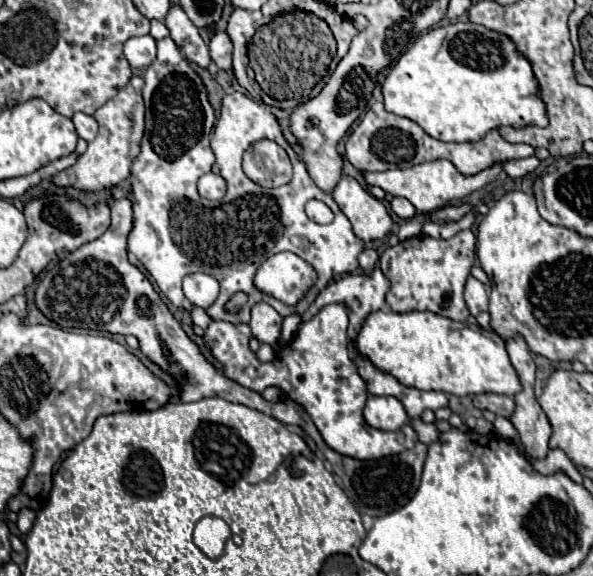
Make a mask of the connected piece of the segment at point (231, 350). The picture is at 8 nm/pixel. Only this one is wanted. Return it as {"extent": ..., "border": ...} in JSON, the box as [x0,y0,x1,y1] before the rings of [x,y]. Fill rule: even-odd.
{"extent":[204,303,418,459],"border":[[[344,303],[326,305],[314,315],[310,321],[302,323],[294,339],[278,351],[278,359],[270,363],[260,363],[256,353],[250,349],[248,341],[252,331],[246,323],[230,323],[230,321],[210,321],[204,331],[204,345],[210,353],[222,363],[224,375],[246,389],[262,393],[266,387],[280,387],[292,401],[300,403],[312,421],[316,423],[324,441],[338,453],[366,459],[386,457],[392,453],[400,453],[412,447],[418,439],[412,429],[398,431],[382,431],[374,429],[364,421],[364,405],[366,405],[366,381],[358,373],[358,365],[352,361],[348,347],[348,307]]]}

